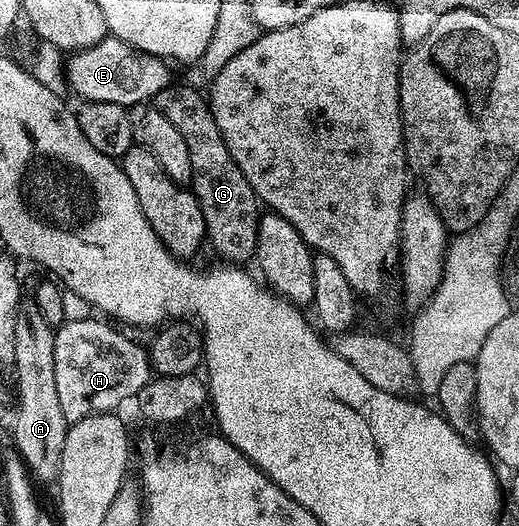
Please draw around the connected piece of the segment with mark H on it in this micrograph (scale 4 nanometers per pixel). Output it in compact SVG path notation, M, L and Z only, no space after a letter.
M99 317L69 320L54 328L53 370L57 376L57 397L61 401L61 413L65 413L68 424L79 422L90 415L114 412L126 399L127 402L134 400L137 392L153 377L147 347L122 335L118 326L96 318Z

